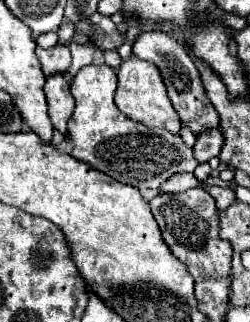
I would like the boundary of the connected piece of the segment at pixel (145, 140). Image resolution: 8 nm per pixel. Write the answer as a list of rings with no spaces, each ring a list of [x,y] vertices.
[[[86,65],[82,67],[70,91],[76,99],[74,113],[68,121],[68,137],[74,143],[72,155],[94,169],[110,175],[112,179],[138,187],[138,189],[158,189],[166,179],[182,171],[194,171],[198,161],[192,149],[182,141],[180,135],[168,133],[164,129],[150,129],[142,123],[128,119],[114,105],[116,91],[116,71],[108,65]]]

